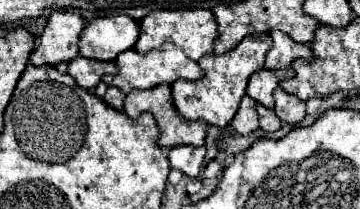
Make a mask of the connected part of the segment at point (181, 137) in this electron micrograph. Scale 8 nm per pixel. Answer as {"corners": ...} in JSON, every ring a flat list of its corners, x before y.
{"corners":[[158,85,154,89,146,89,146,91,132,89,124,99,124,113,128,113,128,117,138,117,138,113,142,113,142,111,150,111,154,115,158,129,160,129,160,137,156,141,160,147,170,149,170,147,176,147,176,145,192,145,192,147,204,145,204,139,206,139,206,133,208,133,208,123,184,119,174,107,170,85]]}

